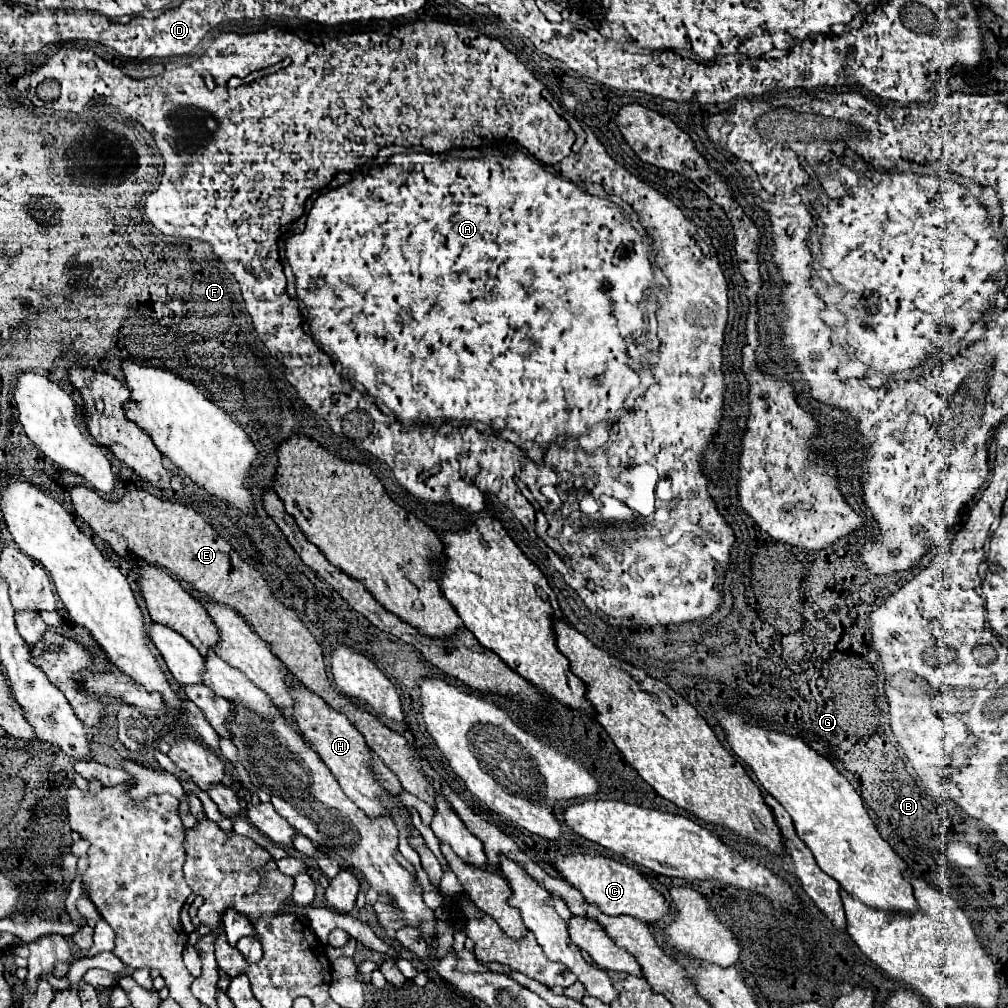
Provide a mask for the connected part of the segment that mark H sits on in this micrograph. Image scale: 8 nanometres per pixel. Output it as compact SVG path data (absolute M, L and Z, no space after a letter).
M286 674L286 686L290 690L290 696L294 698L292 718L294 718L294 724L298 726L298 732L304 736L304 740L314 748L314 752L322 758L322 762L336 776L344 794L358 808L362 808L368 816L388 814L386 808L382 808L382 804L378 800L378 796L382 796L384 790L372 778L372 772L368 768L368 760L370 760L372 750L366 746L364 736L350 724L350 720L344 714L338 714L322 698L318 698L314 692L306 690L292 674Z

